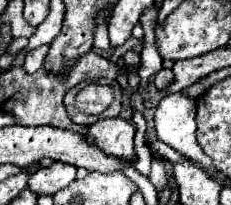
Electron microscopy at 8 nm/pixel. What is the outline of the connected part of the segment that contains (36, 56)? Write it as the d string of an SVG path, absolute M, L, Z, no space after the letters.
M39 46L39 48L31 50L31 52L27 52L27 54L25 54L25 64L23 64L25 72L27 72L27 74L37 72L37 70L39 70L39 66L43 66L43 60L45 60L47 52L49 52L49 48L47 48L47 46Z

